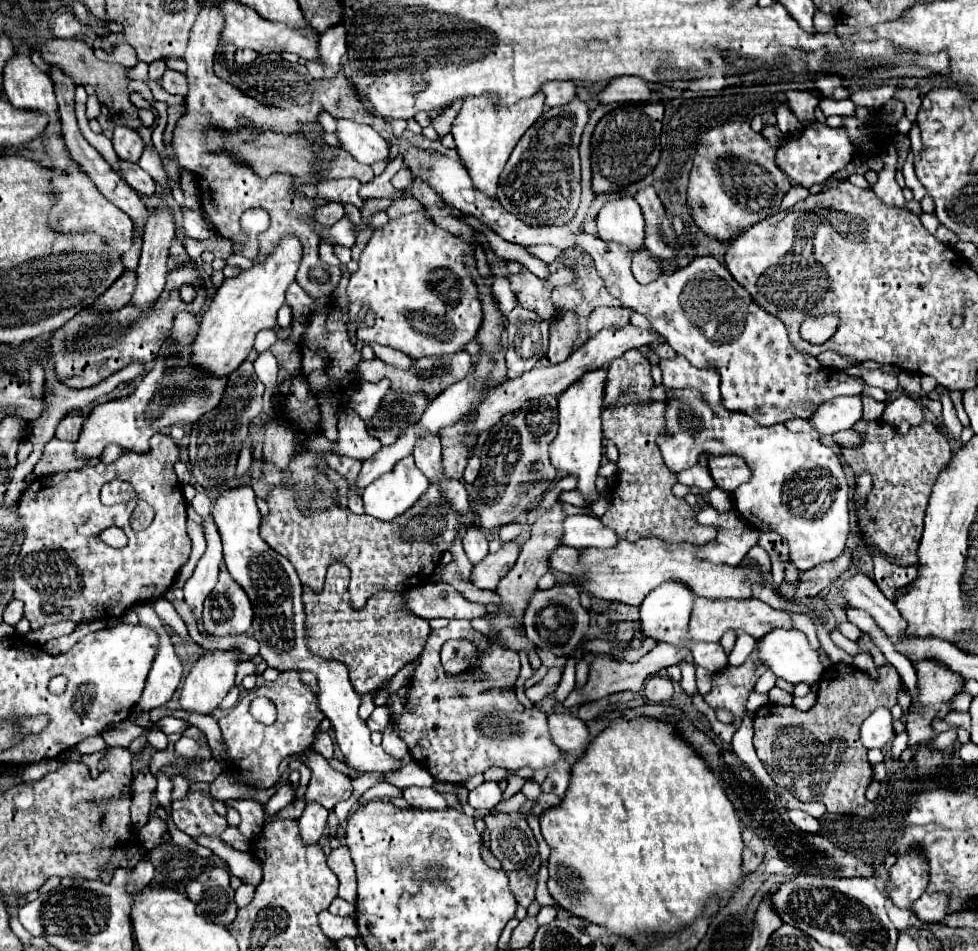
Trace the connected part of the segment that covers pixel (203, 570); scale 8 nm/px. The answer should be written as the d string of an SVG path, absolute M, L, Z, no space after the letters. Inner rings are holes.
M208 514L208 518L204 518L204 536L206 536L206 552L204 556L198 560L194 574L186 580L184 584L184 600L190 606L190 610L194 612L196 618L202 616L202 604L206 600L206 596L212 592L212 588L216 586L216 578L218 578L218 566L222 562L222 544L220 544L220 534L218 528L214 524L212 514Z

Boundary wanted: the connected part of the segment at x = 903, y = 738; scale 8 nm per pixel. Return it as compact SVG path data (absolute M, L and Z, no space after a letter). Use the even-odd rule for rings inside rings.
M904 730L904 732L896 734L896 738L894 738L894 742L892 742L892 750L890 750L892 758L900 758L902 750L904 750L906 746L908 746L908 732Z

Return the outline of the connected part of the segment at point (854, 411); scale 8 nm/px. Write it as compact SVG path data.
M838 396L830 404L824 402L816 414L810 416L820 434L836 434L852 428L862 418L862 396Z

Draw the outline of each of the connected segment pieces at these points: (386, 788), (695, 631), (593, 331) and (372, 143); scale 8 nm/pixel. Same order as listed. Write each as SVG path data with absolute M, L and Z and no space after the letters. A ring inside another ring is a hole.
M380 782L369 790L367 790L358 800L362 805L366 804L371 800L378 800L383 797L398 797L402 796L402 791L399 790L396 786L391 785L386 782Z
M696 598L694 608L692 608L692 618L688 626L688 636L690 640L706 640L706 642L718 642L722 634L732 628L732 630L742 630L754 638L762 638L774 628L792 628L792 620L788 612L784 610L774 610L768 604L756 600L756 598L746 598L746 600L710 600L710 598Z
M604 306L604 308L596 308L590 318L588 318L588 338L596 336L602 328L624 328L630 324L630 316L632 316L632 308L624 308L624 306Z
M336 118L336 136L340 148L350 152L362 164L374 164L388 158L386 140L368 124L356 124L352 120Z

